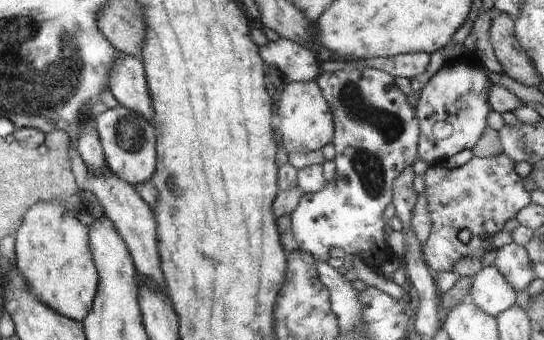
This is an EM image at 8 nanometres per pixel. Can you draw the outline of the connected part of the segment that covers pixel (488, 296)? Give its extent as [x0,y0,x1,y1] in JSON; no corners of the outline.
[469,263,516,319]

